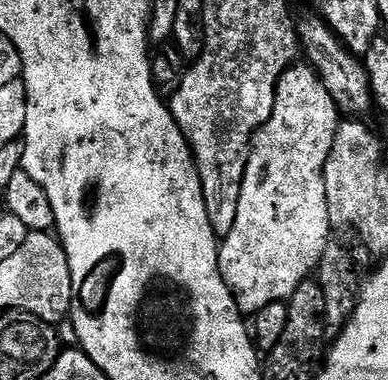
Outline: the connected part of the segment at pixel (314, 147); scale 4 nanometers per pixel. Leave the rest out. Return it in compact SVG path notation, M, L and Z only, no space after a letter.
M287 74L279 79L273 114L251 141L251 156L241 186L241 202L237 202L237 222L233 222L233 230L222 237L219 245L221 278L244 314L254 314L270 304L290 300L297 286L312 279L332 239L333 225L325 202L323 171L329 150L333 150L335 131L341 123L341 109L318 78L310 79L299 76L290 80Z

